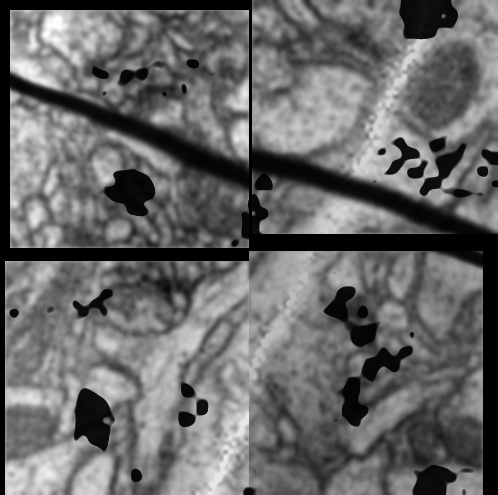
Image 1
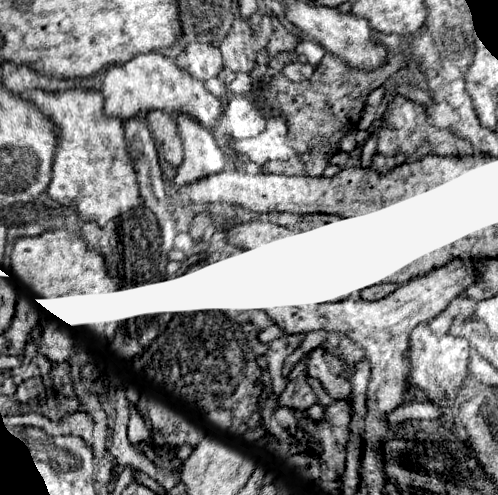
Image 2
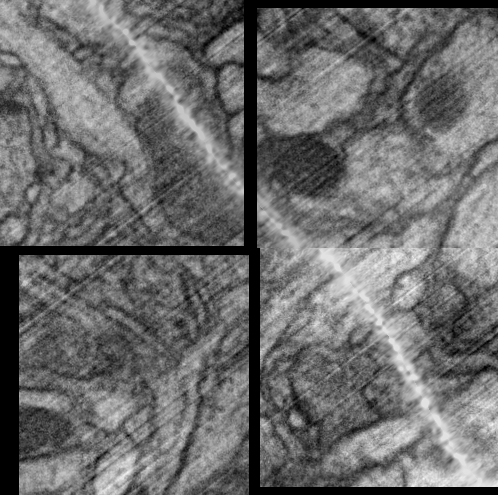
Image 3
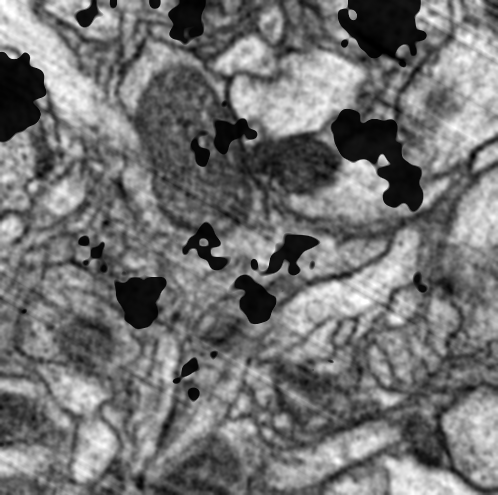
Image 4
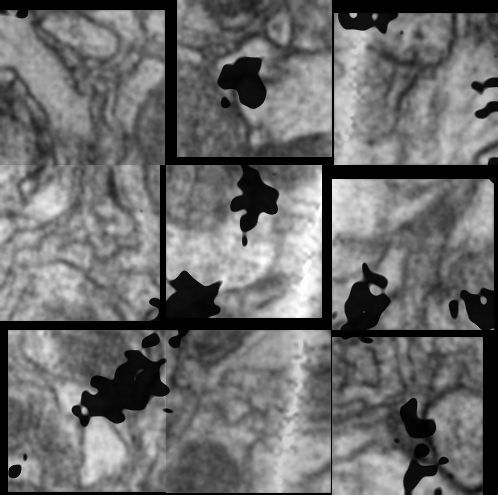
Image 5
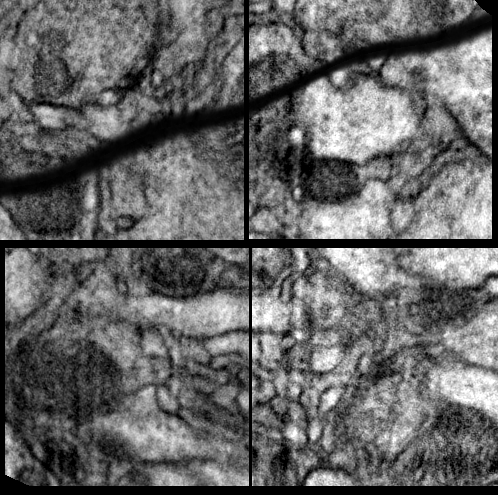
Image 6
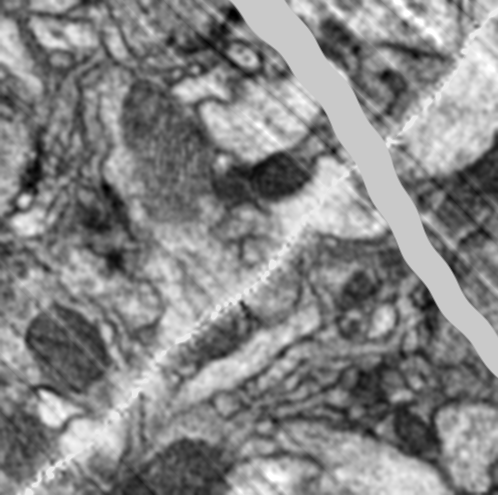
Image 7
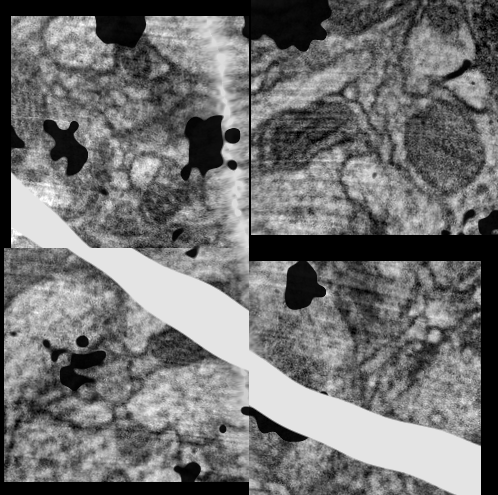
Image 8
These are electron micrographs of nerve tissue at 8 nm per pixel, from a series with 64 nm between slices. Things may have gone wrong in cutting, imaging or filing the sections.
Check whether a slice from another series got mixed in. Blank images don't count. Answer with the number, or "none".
none

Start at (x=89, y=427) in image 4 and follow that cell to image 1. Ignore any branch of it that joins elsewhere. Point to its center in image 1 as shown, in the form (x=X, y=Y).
(x=92, y=487)

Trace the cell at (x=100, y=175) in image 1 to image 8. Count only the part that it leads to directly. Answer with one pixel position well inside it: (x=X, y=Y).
(x=443, y=313)

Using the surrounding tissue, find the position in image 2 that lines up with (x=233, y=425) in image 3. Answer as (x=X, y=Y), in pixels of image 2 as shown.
(x=392, y=182)

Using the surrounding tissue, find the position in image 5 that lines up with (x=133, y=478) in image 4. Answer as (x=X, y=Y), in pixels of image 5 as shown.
(x=139, y=484)

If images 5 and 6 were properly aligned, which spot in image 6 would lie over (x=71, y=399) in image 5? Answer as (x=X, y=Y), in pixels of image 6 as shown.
(x=2, y=228)

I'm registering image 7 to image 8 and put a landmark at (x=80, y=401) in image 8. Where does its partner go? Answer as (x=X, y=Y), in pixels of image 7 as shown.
(x=397, y=71)

